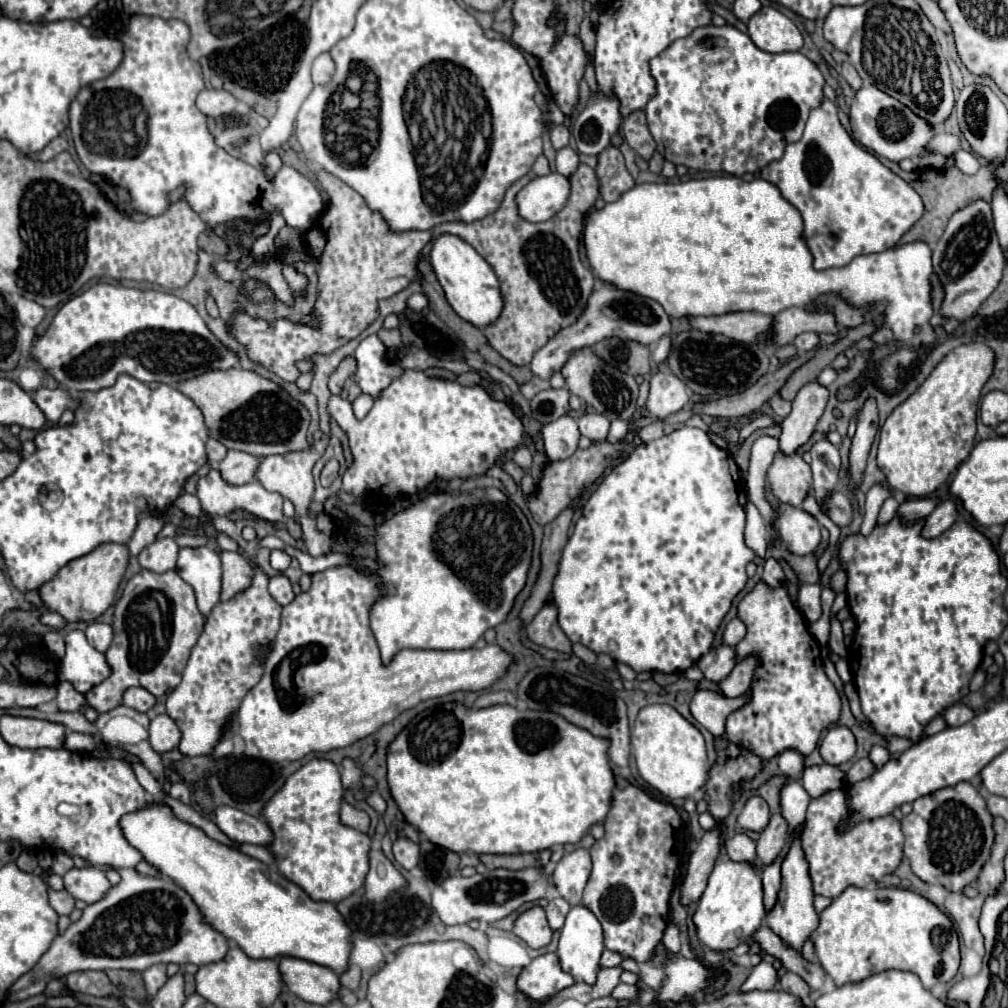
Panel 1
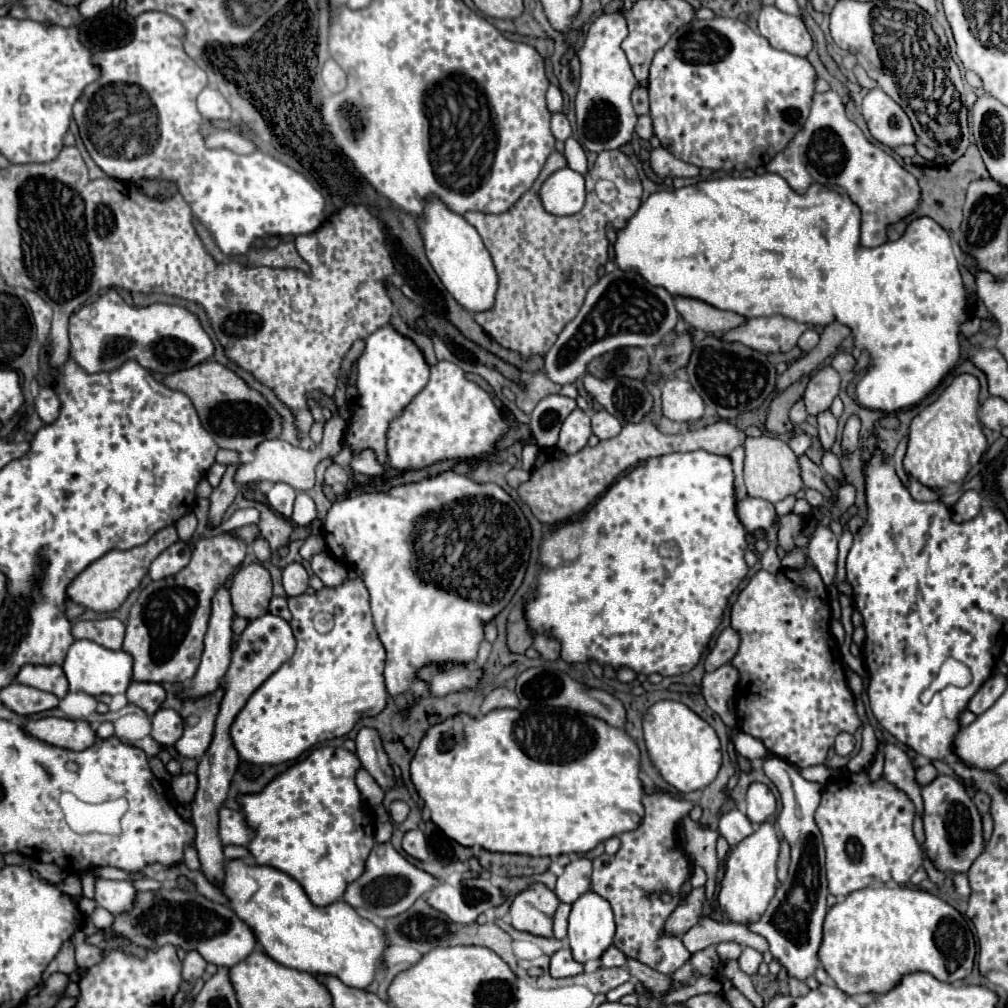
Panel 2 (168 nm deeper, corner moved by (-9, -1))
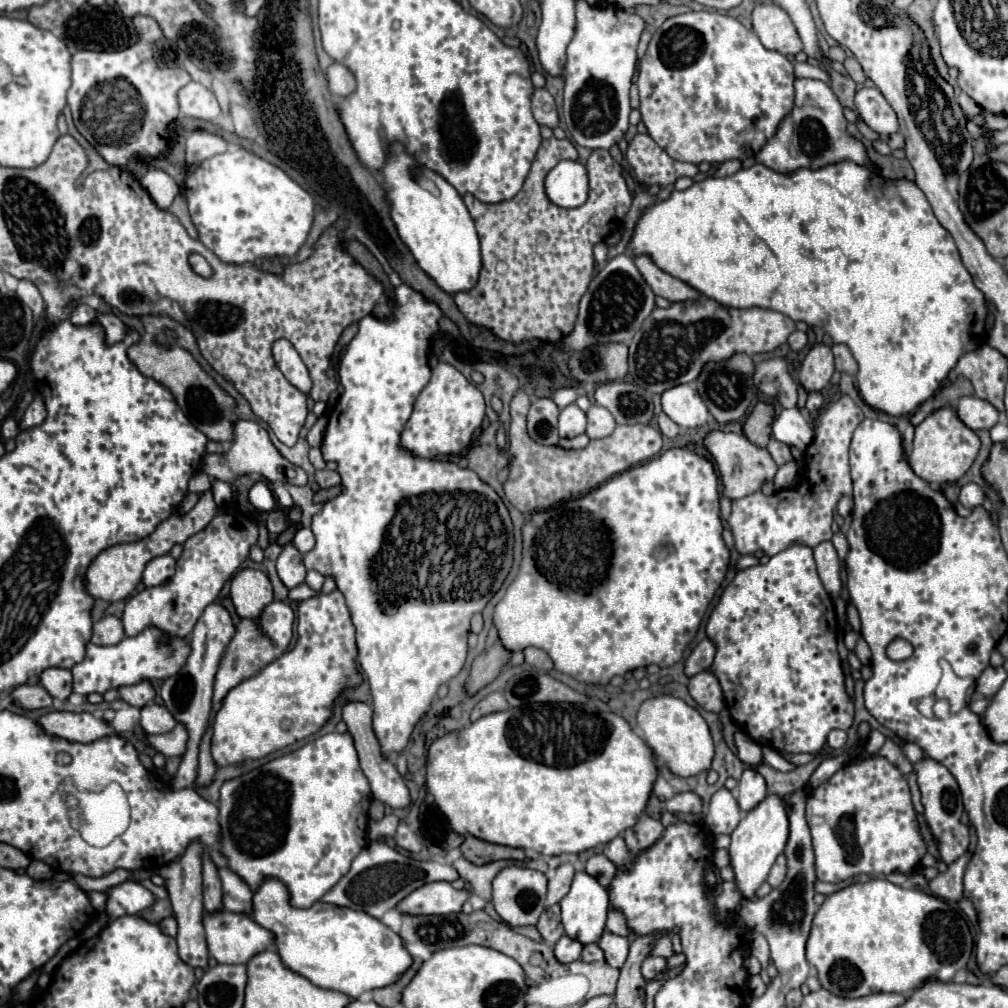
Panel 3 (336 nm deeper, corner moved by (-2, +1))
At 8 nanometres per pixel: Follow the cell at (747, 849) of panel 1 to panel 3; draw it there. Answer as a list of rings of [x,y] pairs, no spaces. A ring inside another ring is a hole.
[[[720,788],[710,800],[706,812],[706,826],[712,834],[732,834],[732,828],[736,828],[740,816],[742,814],[734,796],[726,788]]]

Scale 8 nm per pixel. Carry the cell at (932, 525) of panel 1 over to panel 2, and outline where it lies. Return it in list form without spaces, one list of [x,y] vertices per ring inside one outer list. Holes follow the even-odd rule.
[[[967,490],[959,502],[953,506],[953,520],[955,522],[965,522],[977,516],[981,510],[981,496],[975,490]]]

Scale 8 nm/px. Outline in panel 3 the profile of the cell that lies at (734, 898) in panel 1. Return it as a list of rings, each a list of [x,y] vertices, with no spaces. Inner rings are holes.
[[[768,794],[754,810],[742,816],[740,824],[732,832],[732,844],[728,848],[728,854],[730,854],[730,866],[734,870],[736,890],[742,894],[744,900],[754,898],[758,888],[766,882],[772,864],[776,862],[778,854],[784,850],[786,838],[788,838],[786,806],[784,800],[780,800],[778,796]]]

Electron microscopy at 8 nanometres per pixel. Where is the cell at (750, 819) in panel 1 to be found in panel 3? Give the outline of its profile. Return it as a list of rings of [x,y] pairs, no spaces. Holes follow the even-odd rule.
[[[746,768],[740,782],[738,782],[738,806],[748,812],[752,808],[756,808],[756,804],[760,804],[760,800],[764,800],[764,796],[768,796],[766,792],[766,782],[764,778],[754,770],[754,768]]]

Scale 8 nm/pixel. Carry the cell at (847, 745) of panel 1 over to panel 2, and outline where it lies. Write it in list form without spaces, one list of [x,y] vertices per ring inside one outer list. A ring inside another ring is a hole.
[[[839,734],[837,740],[835,740],[835,752],[839,756],[849,756],[853,750],[853,736],[851,734]]]

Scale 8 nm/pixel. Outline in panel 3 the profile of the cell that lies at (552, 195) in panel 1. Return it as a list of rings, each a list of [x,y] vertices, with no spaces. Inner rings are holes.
[[[574,160],[558,162],[546,176],[546,196],[560,208],[576,208],[588,198],[586,168]]]

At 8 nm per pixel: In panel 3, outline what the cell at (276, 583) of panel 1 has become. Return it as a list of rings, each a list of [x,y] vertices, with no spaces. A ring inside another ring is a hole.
[[[292,544],[284,546],[282,554],[278,556],[276,570],[278,570],[278,576],[288,590],[296,588],[306,578],[306,568],[302,564],[302,554],[296,548],[292,548]]]

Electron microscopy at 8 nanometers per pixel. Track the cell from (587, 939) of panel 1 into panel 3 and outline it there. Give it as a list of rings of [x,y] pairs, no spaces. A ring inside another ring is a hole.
[[[576,872],[570,892],[562,898],[562,924],[566,936],[580,944],[598,942],[606,930],[608,892],[596,878]]]

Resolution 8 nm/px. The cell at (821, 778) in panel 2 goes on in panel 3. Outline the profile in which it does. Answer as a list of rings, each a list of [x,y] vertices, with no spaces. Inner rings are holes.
[[[768,746],[764,748],[764,760],[766,760],[768,766],[772,766],[772,768],[776,768],[780,772],[792,772],[794,770],[794,764],[786,762],[774,748],[768,748]]]

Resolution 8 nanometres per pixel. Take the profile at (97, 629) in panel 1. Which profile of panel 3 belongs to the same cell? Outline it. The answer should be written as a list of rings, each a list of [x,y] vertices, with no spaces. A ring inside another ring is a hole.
[[[104,616],[92,626],[92,638],[124,638],[122,622],[116,616]]]

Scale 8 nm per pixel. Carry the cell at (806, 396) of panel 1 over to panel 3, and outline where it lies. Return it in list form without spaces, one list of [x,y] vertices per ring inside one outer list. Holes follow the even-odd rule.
[[[816,344],[816,348],[812,348],[802,362],[798,382],[808,394],[820,392],[822,388],[828,386],[832,374],[834,374],[834,358],[830,348],[824,344]]]

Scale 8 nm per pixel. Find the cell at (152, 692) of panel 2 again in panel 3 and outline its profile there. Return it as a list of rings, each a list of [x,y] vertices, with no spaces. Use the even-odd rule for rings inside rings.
[[[142,680],[132,686],[122,686],[118,692],[122,700],[126,700],[130,706],[136,706],[136,708],[144,708],[156,696],[156,690],[148,680]]]

